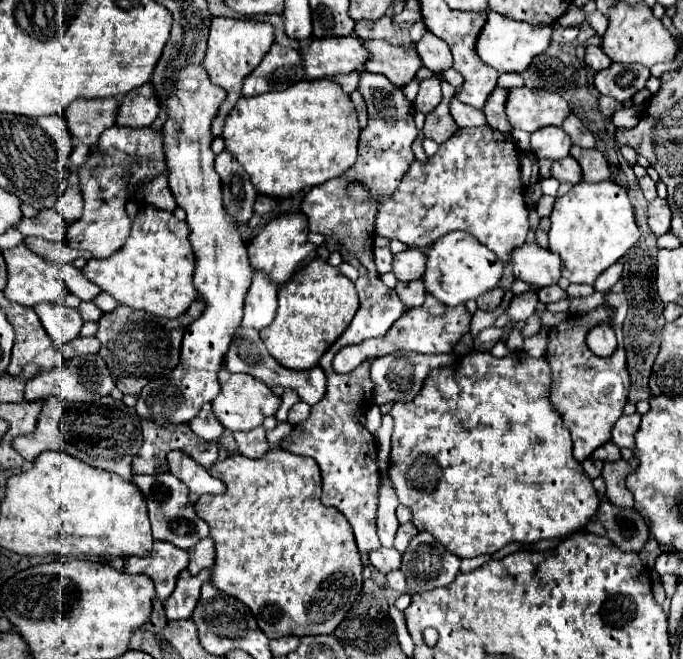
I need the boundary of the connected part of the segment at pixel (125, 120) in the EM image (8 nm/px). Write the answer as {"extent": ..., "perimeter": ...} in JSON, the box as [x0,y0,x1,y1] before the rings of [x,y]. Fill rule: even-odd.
{"extent":[116,82,160,128],"perimeter":[[[146,82],[138,90],[130,90],[130,94],[126,94],[126,98],[120,100],[118,118],[116,118],[118,126],[142,128],[142,126],[150,126],[156,120],[160,112],[160,104],[156,90],[150,84],[152,82]]]}

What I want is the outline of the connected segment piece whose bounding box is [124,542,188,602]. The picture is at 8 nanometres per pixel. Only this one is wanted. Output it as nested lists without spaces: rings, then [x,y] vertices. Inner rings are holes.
[[[154,542],[152,554],[146,558],[126,558],[126,574],[144,574],[152,578],[156,588],[156,598],[166,600],[176,584],[178,574],[188,566],[188,552],[170,546],[168,542]]]

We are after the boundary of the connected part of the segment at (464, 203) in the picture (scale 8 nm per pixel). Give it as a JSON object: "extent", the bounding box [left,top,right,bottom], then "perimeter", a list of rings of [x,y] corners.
{"extent":[376,124,528,266],"perimeter":[[[488,124],[480,128],[458,128],[450,140],[440,144],[438,152],[426,162],[414,160],[404,174],[394,194],[381,198],[376,216],[376,234],[384,238],[396,238],[408,248],[426,248],[448,232],[466,230],[480,244],[490,248],[498,258],[510,266],[512,250],[522,246],[528,234],[528,212],[524,204],[526,186],[522,182],[520,152],[516,150],[512,132],[500,132]]]}

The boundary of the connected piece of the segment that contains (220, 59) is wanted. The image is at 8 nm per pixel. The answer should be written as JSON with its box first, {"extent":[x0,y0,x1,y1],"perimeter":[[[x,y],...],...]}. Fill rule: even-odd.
{"extent":[202,18,274,138],"perimeter":[[[212,18],[210,24],[210,38],[206,56],[202,60],[204,70],[210,74],[210,82],[224,88],[226,98],[222,106],[218,108],[218,114],[212,120],[212,138],[218,138],[224,126],[224,118],[230,114],[234,104],[242,98],[242,84],[244,78],[252,74],[252,70],[258,66],[258,62],[264,58],[266,50],[274,44],[274,28],[266,22],[254,22],[254,20],[234,20],[234,18]]]}

